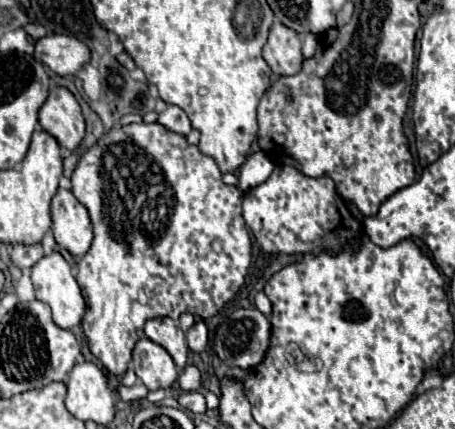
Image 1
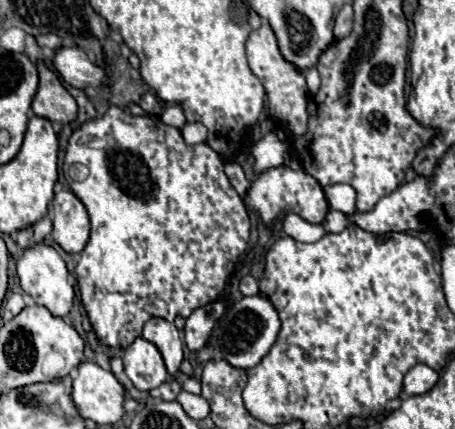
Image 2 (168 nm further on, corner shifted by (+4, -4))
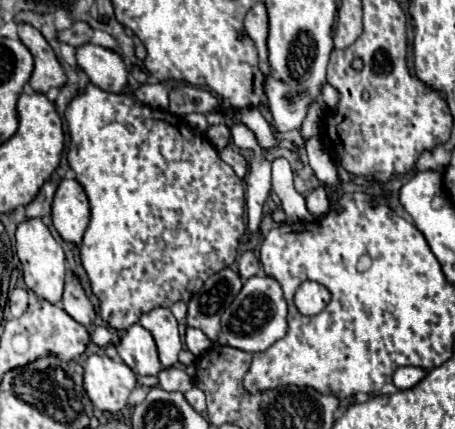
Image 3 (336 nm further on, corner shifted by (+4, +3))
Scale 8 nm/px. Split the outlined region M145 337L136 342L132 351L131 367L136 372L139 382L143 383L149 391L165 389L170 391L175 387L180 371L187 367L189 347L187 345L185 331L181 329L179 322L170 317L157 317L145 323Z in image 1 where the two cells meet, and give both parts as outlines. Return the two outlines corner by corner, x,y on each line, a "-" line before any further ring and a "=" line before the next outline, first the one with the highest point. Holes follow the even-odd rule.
170,317
150,319
145,323
144,333
148,339
158,343
168,351
180,371
187,367
189,347
185,331
181,329
177,320
=
141,337
136,342
131,362
139,382
149,391
160,388
170,391
172,383
175,387
180,374
179,368
168,351
148,337

